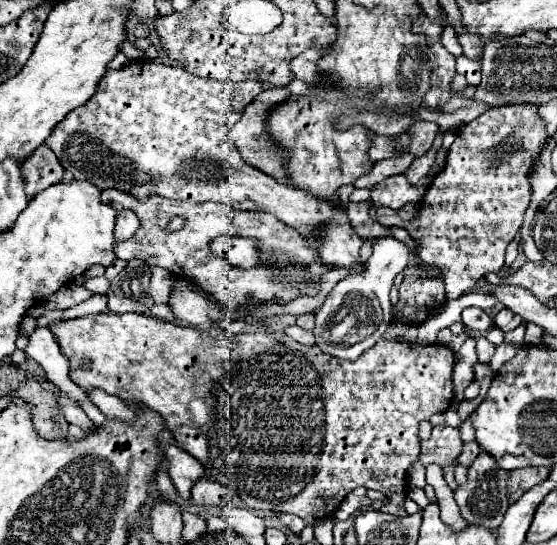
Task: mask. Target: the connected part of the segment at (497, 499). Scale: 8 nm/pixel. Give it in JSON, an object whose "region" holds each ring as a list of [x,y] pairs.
{"region":[[[480,451],[480,455],[476,457],[476,461],[470,465],[468,469],[468,481],[464,485],[460,485],[460,489],[454,491],[454,499],[460,507],[460,513],[466,521],[476,523],[476,525],[484,525],[488,529],[498,529],[498,525],[504,519],[504,513],[508,509],[508,499],[506,499],[506,479],[508,473],[506,469],[498,469],[494,465],[494,457],[490,457],[490,453]]]}

